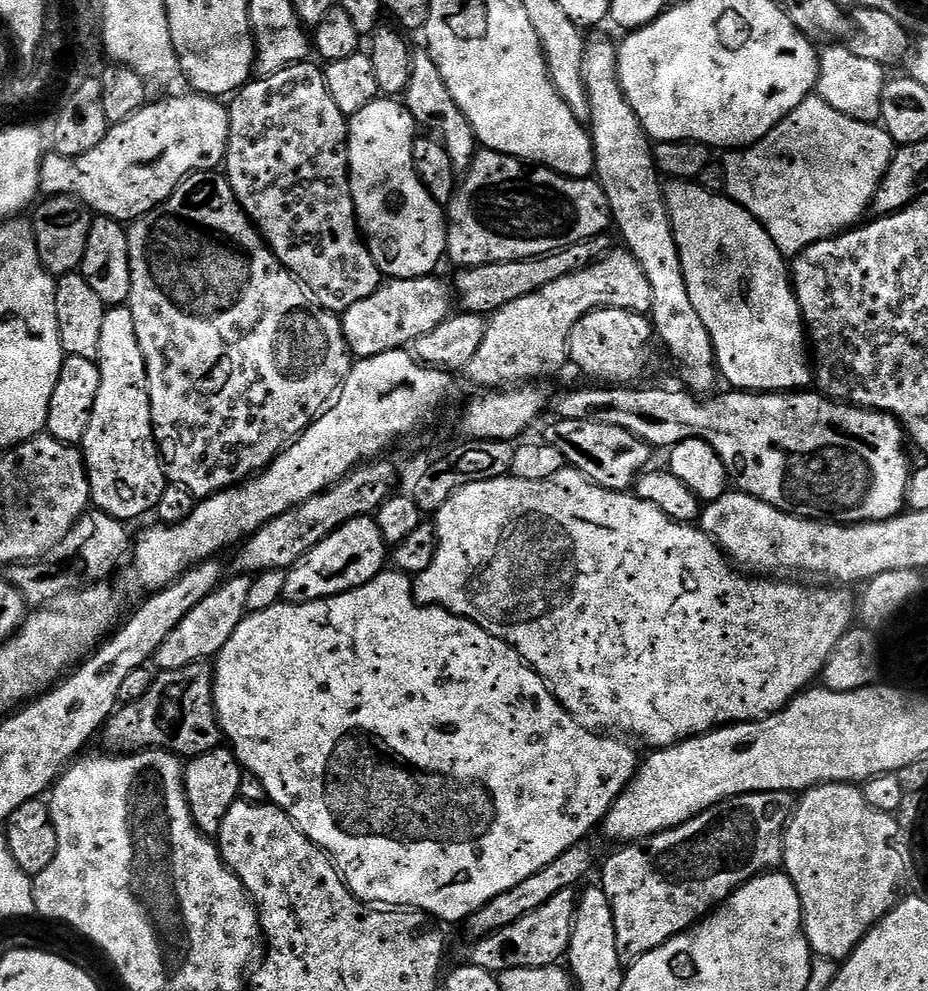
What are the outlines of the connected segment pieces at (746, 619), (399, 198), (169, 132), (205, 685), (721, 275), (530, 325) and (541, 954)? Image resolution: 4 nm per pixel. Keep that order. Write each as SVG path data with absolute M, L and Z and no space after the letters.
M565 466L558 474L554 474L550 478L546 478L542 482L526 482L520 480L517 476L506 475L499 476L497 480L479 480L473 484L464 484L458 489L453 496L444 503L441 508L437 508L434 513L434 527L436 529L436 553L434 554L430 566L426 566L426 570L418 573L412 580L412 595L417 604L425 606L439 606L452 612L456 616L461 616L467 620L473 620L478 626L482 626L482 630L486 630L490 634L494 634L494 638L498 638L502 642L506 642L516 653L524 659L524 663L529 664L535 672L538 673L544 681L550 685L550 691L555 696L556 701L568 711L571 716L578 721L583 728L590 728L593 732L619 734L624 738L631 738L633 741L641 740L648 747L648 750L657 748L670 748L673 744L689 740L691 736L702 736L706 732L712 731L714 728L721 727L725 724L745 724L748 720L761 720L767 716L774 715L775 712L785 708L788 701L794 696L800 695L813 683L812 680L821 675L824 668L824 662L828 657L830 650L838 644L838 638L842 638L842 634L846 634L850 625L854 620L854 596L850 591L841 590L836 586L820 586L824 588L807 588L807 583L793 582L788 578L757 578L752 574L745 574L737 570L730 563L727 556L720 551L716 541L711 540L709 536L698 526L692 524L676 524L668 516L662 514L660 510L653 504L642 502L635 494L628 492L611 492L602 486L593 484L591 480L584 479L581 472L576 469Z
M377 98L372 100L366 106L362 106L362 110L355 112L348 121L348 177L352 183L352 197L356 207L356 219L370 254L378 266L378 270L389 279L405 280L406 278L433 275L437 271L435 268L439 266L440 259L442 261L445 259L448 246L448 229L446 227L445 213L442 211L441 205L437 204L436 199L426 190L426 186L422 186L422 182L414 170L412 144L418 135L418 129L416 128L418 128L418 121L411 116L408 109L396 98Z
M187 94L188 96L172 96L169 100L156 100L139 108L137 112L130 118L126 118L122 122L111 125L109 127L106 138L102 138L102 142L98 142L98 146L94 146L94 150L86 150L86 154L81 156L60 156L54 151L49 151L43 162L40 164L40 192L45 197L50 196L73 196L78 198L92 209L93 213L108 216L112 220L121 222L135 222L140 217L146 215L150 210L154 210L162 202L166 202L166 198L170 198L170 194L186 179L192 172L210 172L219 169L224 162L224 155L228 149L228 108L225 107L219 99L202 96L199 94Z
M211 663L191 664L182 666L180 670L157 671L150 690L138 698L138 702L120 704L112 713L108 723L102 729L102 740L109 744L112 750L163 750L174 752L181 758L195 758L221 747L222 733L220 723L216 717L214 694L212 693L212 674L214 668Z
M673 180L664 188L664 201L668 207L668 217L672 223L672 233L674 242L678 246L678 254L682 262L684 271L684 281L686 290L690 294L690 302L702 318L702 326L712 339L712 352L716 356L716 368L724 375L725 385L742 392L794 392L804 390L813 383L814 377L810 367L810 352L806 347L806 333L804 330L804 319L800 317L800 307L796 301L796 293L792 290L792 281L790 279L790 268L786 263L786 258L774 246L770 234L756 219L751 216L740 204L736 204L727 195L717 194L715 191L708 191L696 182L690 180Z
M627 250L609 251L592 264L580 268L576 272L566 274L550 286L542 286L534 294L526 294L487 317L484 325L482 344L478 352L470 358L466 375L477 384L480 390L500 390L505 386L520 386L525 382L540 382L543 376L552 376L563 364L569 363L568 335L574 330L576 323L592 311L593 308L621 308L627 312L647 313L652 306L649 298L650 286L642 268Z
M573 889L562 890L562 894L554 894L550 902L538 906L538 910L530 910L530 914L522 914L518 922L510 922L497 932L479 937L468 948L467 963L482 966L482 970L502 973L519 968L550 968L559 965L565 959L568 942L572 937L572 922L576 916L578 896Z

